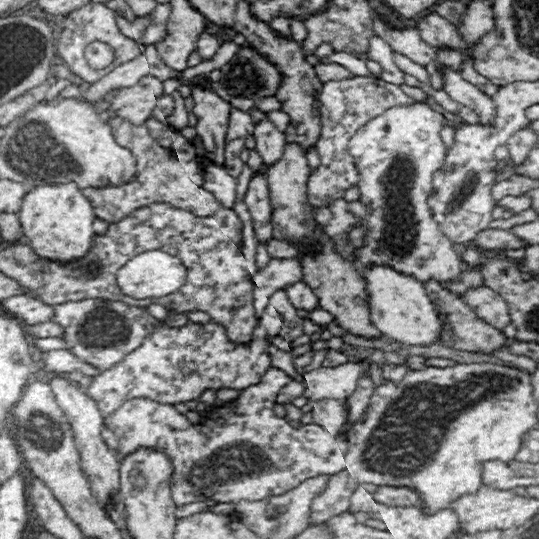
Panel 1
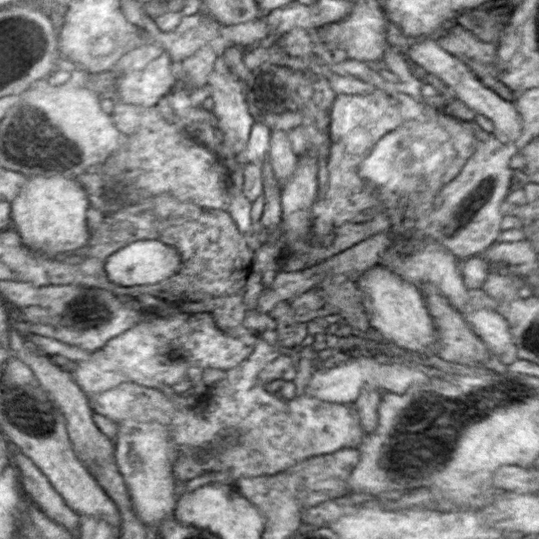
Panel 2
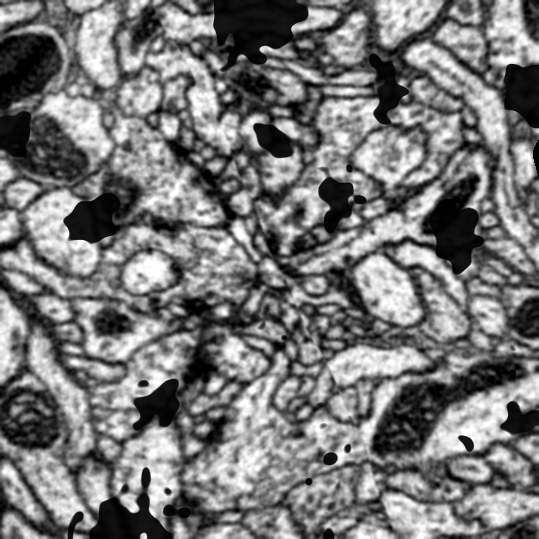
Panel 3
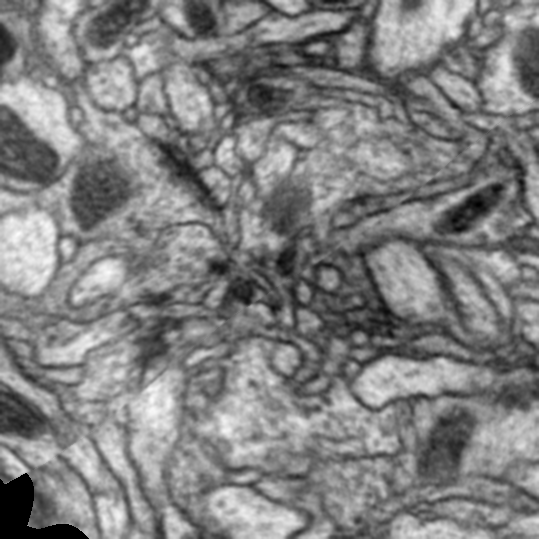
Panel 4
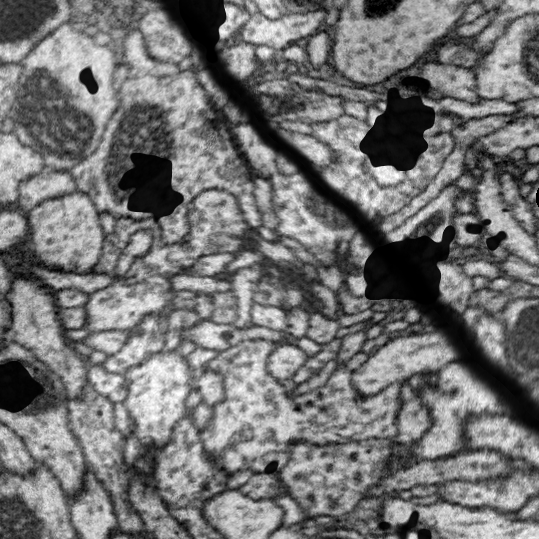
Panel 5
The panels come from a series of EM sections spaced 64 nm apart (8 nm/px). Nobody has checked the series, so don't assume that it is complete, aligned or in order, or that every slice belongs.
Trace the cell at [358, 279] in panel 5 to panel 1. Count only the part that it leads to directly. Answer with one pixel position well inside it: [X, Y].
[302, 297]

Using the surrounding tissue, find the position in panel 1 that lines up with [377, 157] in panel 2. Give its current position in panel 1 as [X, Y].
[368, 137]

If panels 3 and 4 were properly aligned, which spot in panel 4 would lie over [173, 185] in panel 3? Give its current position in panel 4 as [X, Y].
[153, 186]

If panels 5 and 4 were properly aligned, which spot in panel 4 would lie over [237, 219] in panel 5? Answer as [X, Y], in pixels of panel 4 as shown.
[210, 245]

